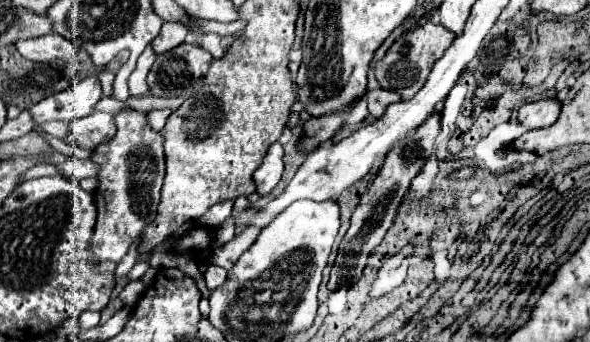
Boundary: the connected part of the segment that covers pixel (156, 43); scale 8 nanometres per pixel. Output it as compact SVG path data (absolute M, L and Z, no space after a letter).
M165 22L161 28L161 34L153 40L153 50L157 54L169 52L171 48L179 46L187 36L187 26L181 22Z

